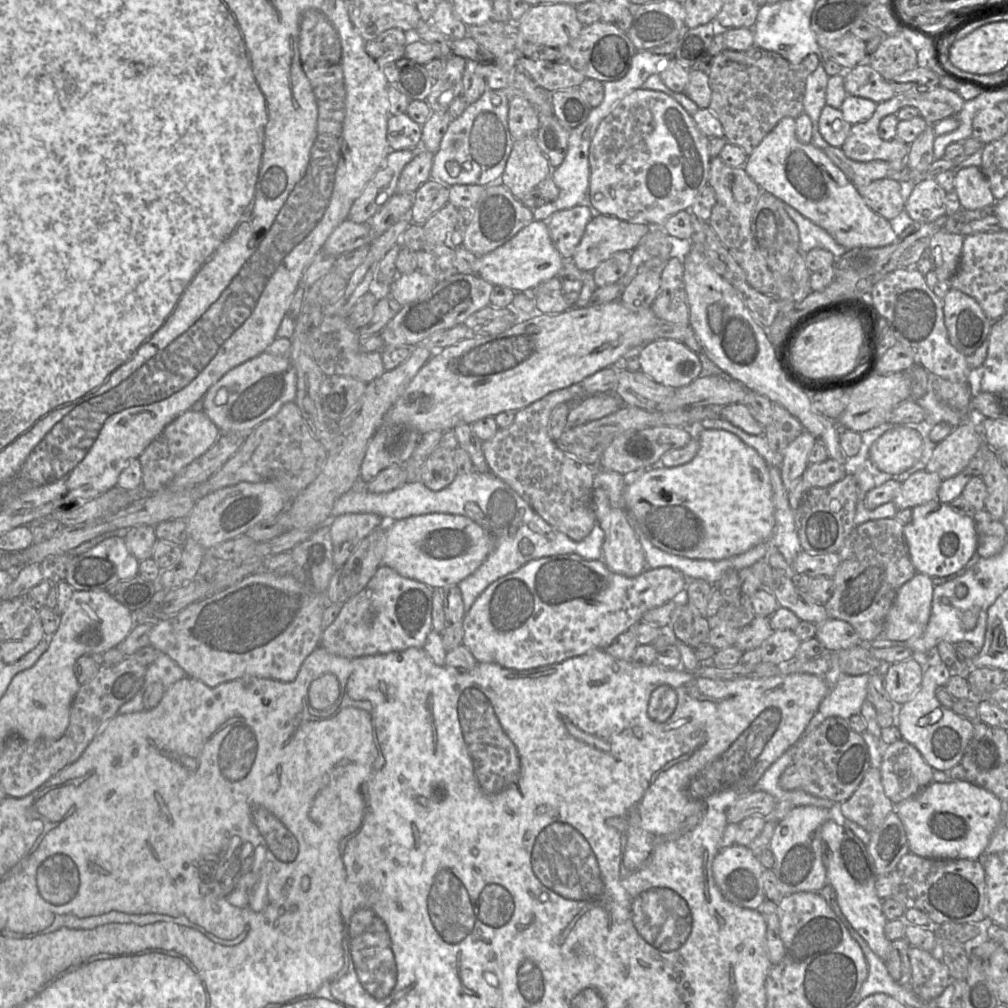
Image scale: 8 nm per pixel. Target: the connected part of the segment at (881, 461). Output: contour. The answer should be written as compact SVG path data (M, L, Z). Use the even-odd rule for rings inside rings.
M896 425L873 442L869 456L880 472L900 475L920 461L923 451L923 440L915 429Z

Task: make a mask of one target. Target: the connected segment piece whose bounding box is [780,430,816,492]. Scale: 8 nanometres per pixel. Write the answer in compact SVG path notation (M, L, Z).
M807 430L793 440L785 451L780 466L780 475L786 491L793 489L799 478L803 476L808 463L808 455L816 439Z

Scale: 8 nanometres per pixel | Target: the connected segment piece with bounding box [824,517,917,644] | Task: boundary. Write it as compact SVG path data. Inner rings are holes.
M895 517L864 522L853 528L838 552L840 563L833 576L834 591L824 606L829 617L843 620L855 629L861 644L882 636L886 616L900 587L917 573L909 557L903 530L903 523Z

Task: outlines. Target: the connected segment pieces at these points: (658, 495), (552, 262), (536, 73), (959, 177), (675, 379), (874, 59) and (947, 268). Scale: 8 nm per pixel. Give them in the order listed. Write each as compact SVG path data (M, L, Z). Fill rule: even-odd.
M697 429L695 434L699 441L699 449L695 457L683 465L665 467L656 465L632 475L624 490L625 509L635 527L639 527L652 544L670 554L690 559L722 560L742 554L754 546L771 538L775 525L774 504L770 484L769 469L763 457L752 447L745 444L737 435L722 429Z
M532 220L516 235L490 253L477 256L474 275L492 285L505 286L515 292L529 293L531 289L557 276L564 259L554 247L546 221Z
M522 57L518 61L521 68L538 86L549 92L577 87L586 77L565 62L533 60Z
M976 166L965 167L955 173L954 191L958 195L962 210L992 207L996 202L987 178Z
M656 339L638 350L640 370L655 382L674 389L685 387L702 371L699 354L675 339Z
M902 31L895 36L884 36L877 50L865 62L887 81L918 67L917 51L902 36Z
M942 229L928 239L932 271L938 281L950 281L956 272L962 255L963 241L964 236L961 233L947 233Z

